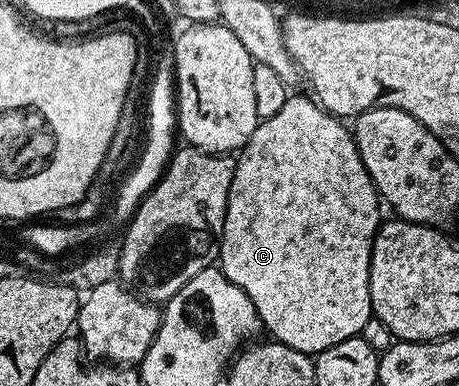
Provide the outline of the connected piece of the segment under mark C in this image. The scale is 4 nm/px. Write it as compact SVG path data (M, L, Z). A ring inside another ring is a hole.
M288 95L285 106L273 114L273 118L260 120L253 130L249 142L238 153L234 161L235 173L229 186L229 198L224 214L222 239L219 242L218 267L253 302L259 315L259 323L264 329L272 332L278 343L289 346L293 350L301 350L308 354L318 354L329 350L329 346L337 346L337 342L345 342L349 338L360 335L365 326L373 318L371 295L369 294L369 270L371 269L371 251L375 236L379 232L381 217L381 197L375 190L375 184L369 178L365 166L361 162L361 154L355 145L355 138L350 127L347 128L342 119L331 115L326 108L320 106L310 95Z

